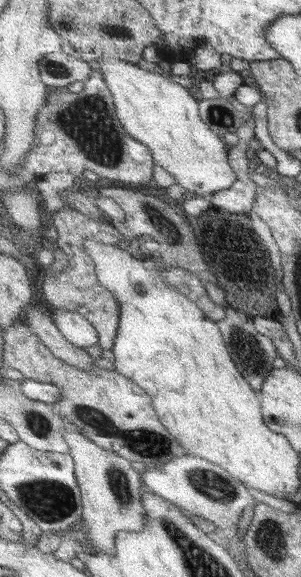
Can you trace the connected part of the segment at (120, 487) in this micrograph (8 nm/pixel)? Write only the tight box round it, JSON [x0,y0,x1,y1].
[65,420,145,556]

